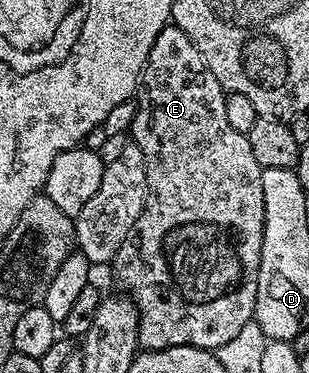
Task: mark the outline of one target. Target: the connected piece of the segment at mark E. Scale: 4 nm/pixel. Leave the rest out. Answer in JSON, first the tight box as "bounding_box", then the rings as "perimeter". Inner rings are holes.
{"bounding_box":[113,25,265,351],"perimeter":[[[168,25],[157,33],[157,41],[153,41],[153,49],[149,49],[149,57],[143,66],[141,86],[137,91],[136,116],[133,117],[129,130],[130,138],[141,149],[141,157],[145,157],[147,170],[147,200],[141,209],[141,217],[129,229],[125,241],[121,241],[121,249],[117,249],[113,260],[115,279],[122,290],[135,301],[139,311],[139,346],[143,351],[164,351],[170,347],[206,347],[217,349],[225,345],[232,337],[237,337],[245,324],[252,322],[255,317],[255,302],[257,301],[257,277],[261,265],[261,245],[263,244],[263,230],[265,229],[265,201],[261,193],[261,177],[263,167],[253,157],[253,149],[249,145],[246,135],[237,133],[233,125],[229,125],[229,116],[225,113],[225,101],[228,92],[213,77],[209,65],[205,65],[205,57],[185,37],[180,27]]]}

